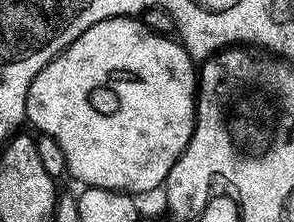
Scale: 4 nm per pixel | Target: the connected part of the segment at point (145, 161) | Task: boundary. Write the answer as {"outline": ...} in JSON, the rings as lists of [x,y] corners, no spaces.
{"outline":[[[136,18],[108,19],[83,33],[83,37],[76,39],[71,46],[57,58],[51,60],[35,77],[35,81],[29,90],[27,97],[27,119],[30,124],[38,127],[41,135],[51,137],[59,141],[59,149],[63,149],[63,157],[67,157],[69,166],[68,174],[74,175],[79,182],[85,183],[86,188],[97,187],[101,191],[115,191],[122,195],[138,197],[148,191],[160,192],[169,182],[169,175],[175,169],[175,165],[181,162],[185,156],[185,150],[191,145],[193,133],[197,128],[197,93],[199,90],[199,71],[195,61],[187,54],[180,42],[164,39],[153,31],[148,31]]]}

